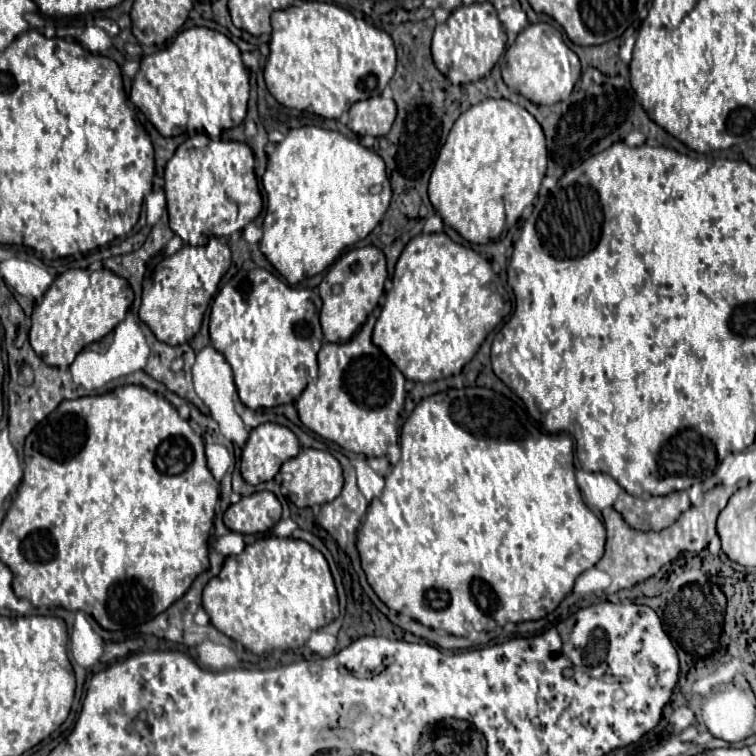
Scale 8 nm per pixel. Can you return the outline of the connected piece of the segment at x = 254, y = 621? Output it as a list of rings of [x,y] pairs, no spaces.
[[[274,535],[261,537],[247,545],[241,555],[231,555],[225,559],[221,573],[203,589],[203,609],[221,633],[237,643],[243,643],[245,649],[257,655],[263,651],[301,647],[315,629],[331,623],[340,615],[334,579],[323,553],[307,541],[291,537],[281,539]]]

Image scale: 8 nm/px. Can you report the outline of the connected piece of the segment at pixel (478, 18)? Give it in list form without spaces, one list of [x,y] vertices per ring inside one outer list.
[[[471,3],[461,5],[451,13],[451,17],[435,27],[431,42],[431,55],[437,69],[453,83],[463,85],[471,81],[479,81],[489,75],[493,65],[499,61],[505,51],[507,35],[499,23],[495,7],[487,3]]]

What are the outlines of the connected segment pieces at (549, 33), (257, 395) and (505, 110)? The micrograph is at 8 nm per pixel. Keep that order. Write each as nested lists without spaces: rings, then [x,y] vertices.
[[[535,23],[523,29],[507,49],[505,61],[519,93],[535,105],[555,105],[565,101],[581,77],[579,57],[563,43],[561,31],[547,23]]]
[[[267,269],[239,271],[219,289],[211,305],[211,345],[231,365],[239,399],[249,409],[293,403],[305,391],[305,387],[317,379],[317,353],[325,339],[319,325],[319,311],[321,299],[317,299],[317,293],[309,289],[289,287]]]
[[[485,99],[469,107],[455,121],[445,145],[439,151],[439,159],[429,181],[429,199],[443,221],[453,227],[469,243],[495,241],[503,231],[513,227],[523,209],[533,203],[539,193],[541,179],[547,167],[547,147],[541,125],[523,107],[509,99]]]

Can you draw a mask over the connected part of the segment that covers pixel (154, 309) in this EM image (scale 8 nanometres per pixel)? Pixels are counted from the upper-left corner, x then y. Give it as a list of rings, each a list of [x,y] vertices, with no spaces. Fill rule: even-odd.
[[[211,237],[207,245],[191,247],[185,245],[175,255],[163,259],[149,281],[143,285],[143,301],[139,309],[139,319],[149,325],[155,337],[169,345],[189,343],[199,331],[203,315],[217,293],[217,285],[231,265],[231,251],[221,239]]]

